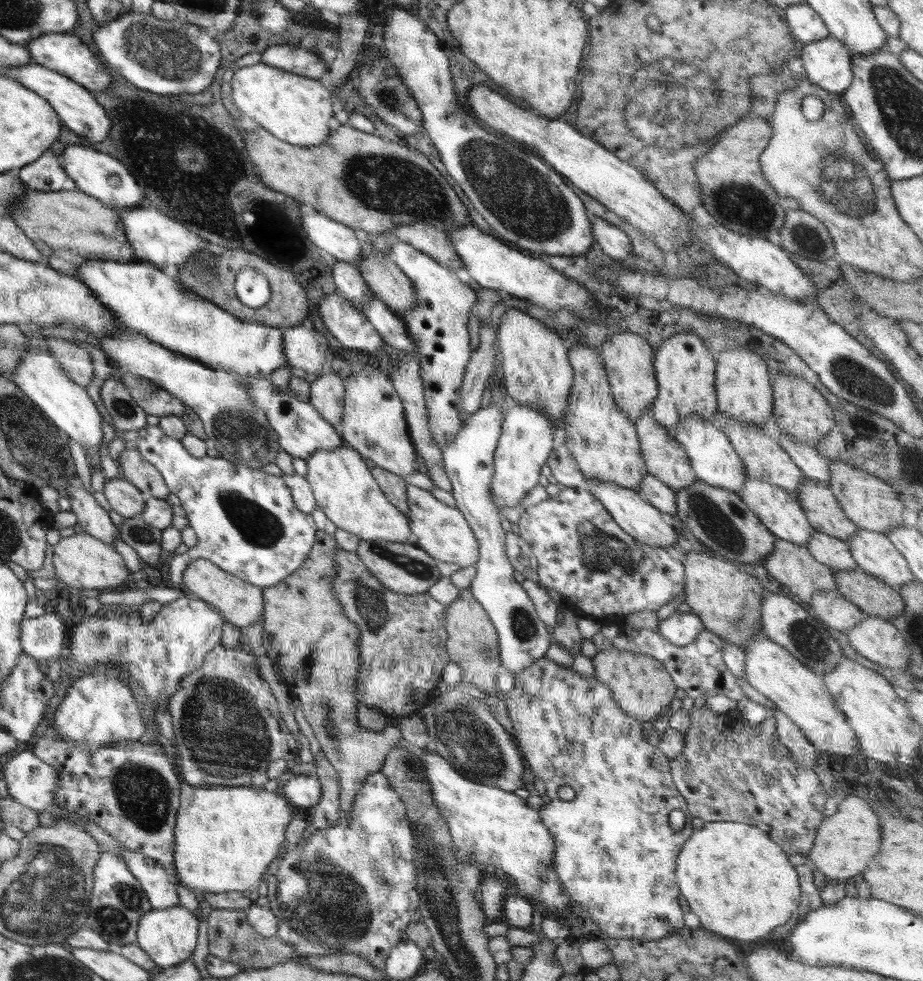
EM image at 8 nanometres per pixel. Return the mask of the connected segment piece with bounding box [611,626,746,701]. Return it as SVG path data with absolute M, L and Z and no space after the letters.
M626 627L624 632L611 640L613 646L619 650L631 650L638 654L647 654L659 660L668 671L673 684L686 692L687 698L697 699L700 697L714 697L724 695L734 701L745 698L742 688L736 682L735 676L728 670L723 659L723 642L717 634L702 630L700 634L686 646L676 646L666 640L658 632L652 630L633 630Z

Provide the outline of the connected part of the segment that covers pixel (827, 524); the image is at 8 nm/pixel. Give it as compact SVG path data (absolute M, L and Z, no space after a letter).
M804 476L793 495L813 529L848 542L859 531L840 508L829 483L821 484Z

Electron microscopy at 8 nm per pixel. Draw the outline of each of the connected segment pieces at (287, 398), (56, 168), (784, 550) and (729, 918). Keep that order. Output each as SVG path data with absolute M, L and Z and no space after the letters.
M249 376L241 379L252 395L257 409L260 409L279 436L281 448L294 458L306 461L317 450L330 450L343 446L343 438L339 429L332 426L309 402L301 402L294 396L290 388L280 390L276 388L268 376Z
M49 152L23 166L17 178L32 191L56 192L62 190L68 174L63 169L61 160Z
M781 538L774 540L774 551L762 563L768 572L782 585L788 587L802 602L810 602L812 595L818 591L837 590L834 575L830 568L816 561L805 546L784 541Z
M708 822L704 824L701 830L693 832L692 836L684 844L684 848L679 852L676 869L678 890L682 896L686 897L691 912L698 916L701 922L701 928L722 935L726 939L734 941L741 946L751 946L759 938L766 936L768 932L772 932L777 926L782 926L789 918L792 918L792 913L797 910L800 904L801 888L799 885L799 876L795 866L790 863L787 855L779 844L776 844L768 837L768 834L758 828L741 822Z

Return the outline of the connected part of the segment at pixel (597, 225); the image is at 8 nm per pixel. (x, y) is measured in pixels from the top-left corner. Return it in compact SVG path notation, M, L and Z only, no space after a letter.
M589 216L593 228L593 237L598 246L602 248L606 256L623 260L633 255L633 248L624 231L615 225L600 219L600 217Z

